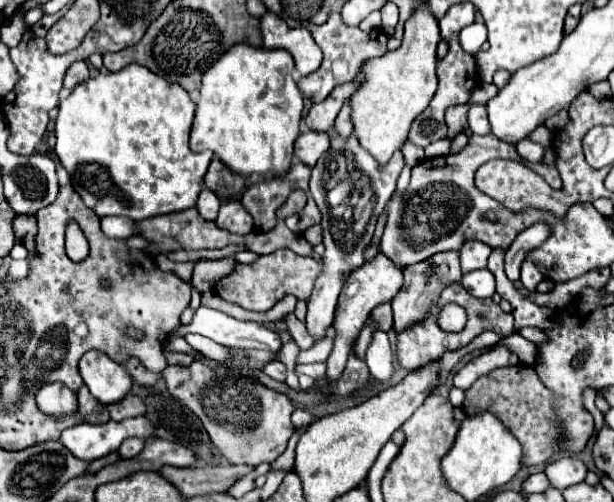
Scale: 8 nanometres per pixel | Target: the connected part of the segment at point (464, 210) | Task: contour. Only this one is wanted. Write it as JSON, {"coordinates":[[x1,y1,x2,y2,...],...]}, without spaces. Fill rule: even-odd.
{"coordinates":[[471,135,467,147,461,153,435,157,435,159,423,159,419,165,415,165,411,171,411,181,407,189,399,195,393,195,387,205,389,211,387,211,385,233,381,237,381,253,391,257,395,265,407,267,407,265,425,261,439,251,459,251,461,245,469,239,483,241,491,249,499,247,507,251,507,247,511,247,511,243,523,229,539,221,551,225,551,217,549,217,551,213,527,209,515,215,515,213,509,213,509,209,505,209,499,201,487,197,481,191,475,191,475,185,473,185,475,171,483,163,491,159,499,159,499,157,521,161,515,145,503,143,495,135],[489,209,497,213,499,217,497,223,487,223,481,219,481,213],[411,237,421,243,411,243]]}

